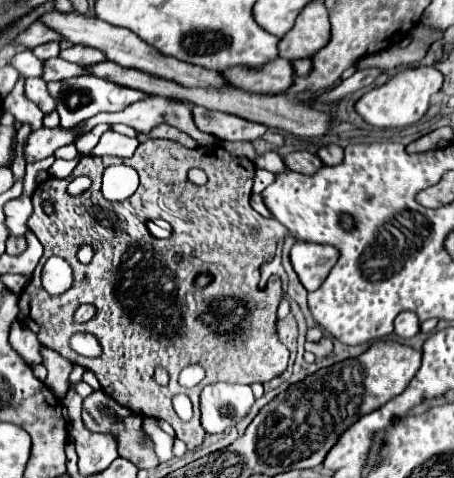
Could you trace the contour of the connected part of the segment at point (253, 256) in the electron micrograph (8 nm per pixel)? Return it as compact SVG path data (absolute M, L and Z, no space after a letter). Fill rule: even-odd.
M146 140L138 146L136 154L128 160L116 158L116 156L100 156L100 158L82 158L80 164L72 170L72 174L64 180L48 178L44 184L38 184L32 194L34 212L28 218L28 228L36 234L40 244L44 246L44 254L40 258L40 264L36 266L28 286L20 294L20 318L26 318L26 298L30 306L30 318L38 324L38 340L42 346L58 352L62 358L68 358L74 364L80 364L96 374L100 380L100 386L108 396L112 396L118 404L124 404L128 410L144 416L152 416L158 420L166 420L174 430L176 436L188 446L188 450L194 450L204 440L204 430L200 428L200 410L198 410L198 396L200 388L212 382L232 382L232 384L254 384L254 382L268 382L276 376L280 376L288 366L288 348L280 342L276 332L276 310L278 302L282 298L280 278L270 276L268 284L264 288L258 286L260 280L260 266L264 262L270 262L276 252L276 244L280 238L288 234L288 230L278 220L268 220L260 216L250 206L252 196L252 184L254 184L254 162L246 158L232 158L228 152L220 146L204 146L188 150L172 140ZM112 164L128 164L140 174L140 186L138 190L124 202L116 202L114 214L110 214L110 200L106 200L100 192L102 186L102 172L104 168ZM192 166L202 168L208 174L208 182L204 186L196 186L188 180L188 170ZM76 176L88 176L92 180L90 190L78 196L68 196L66 186ZM42 200L50 200L54 204L56 214L46 216L40 208ZM164 218L172 224L174 232L168 240L158 240L150 234L146 228L148 220ZM88 242L92 248L96 248L96 254L90 264L80 264L76 258L78 248ZM50 256L64 258L76 276L74 286L60 294L50 296L42 284L42 260ZM198 272L210 272L212 282L206 288L196 286ZM80 304L92 304L96 308L96 314L92 320L78 324L74 320L74 312ZM76 332L90 332L98 338L102 346L102 354L98 358L84 358L76 354L70 348L70 336ZM188 364L200 364L204 368L204 378L200 384L186 388L180 386L178 374ZM164 366L170 372L170 384L158 386L154 382L154 368Z

